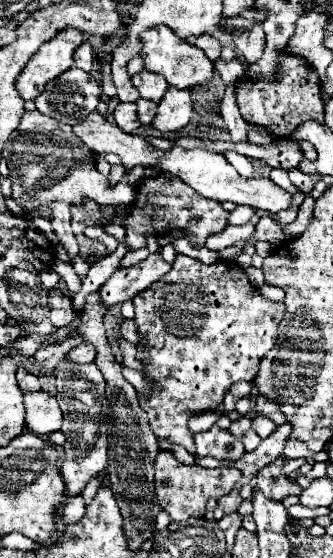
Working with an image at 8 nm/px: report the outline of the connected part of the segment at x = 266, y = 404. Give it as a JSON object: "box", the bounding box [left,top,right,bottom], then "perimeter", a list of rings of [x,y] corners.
{"box":[248,395,286,426],"perimeter":[[[259,395],[256,399],[256,410],[248,413],[248,416],[251,419],[254,419],[259,415],[263,415],[274,420],[277,426],[286,422],[286,417],[280,411],[276,402],[272,402],[272,400],[268,400],[268,398],[262,395]]]}

